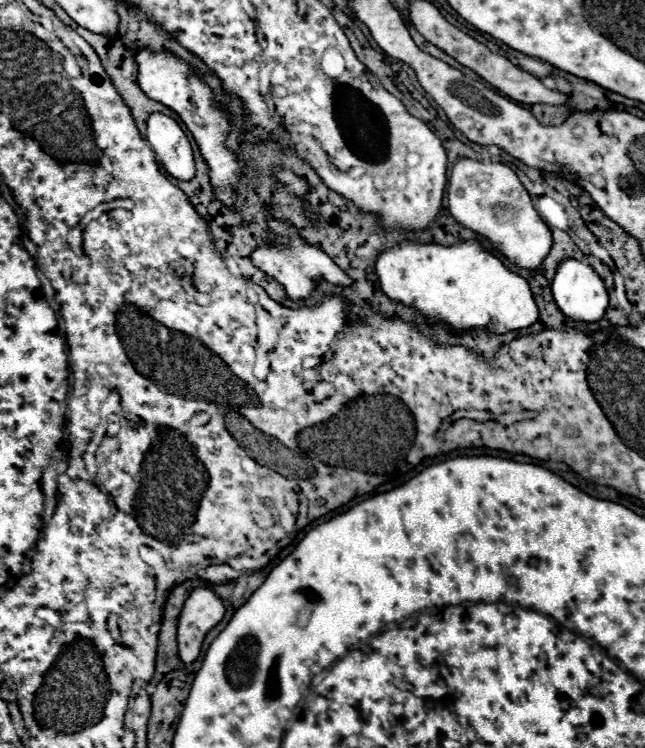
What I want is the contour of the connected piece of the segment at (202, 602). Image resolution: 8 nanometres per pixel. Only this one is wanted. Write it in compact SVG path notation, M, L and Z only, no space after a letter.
M196 587L178 619L178 653L184 663L192 663L202 649L206 633L224 617L222 599L208 587Z

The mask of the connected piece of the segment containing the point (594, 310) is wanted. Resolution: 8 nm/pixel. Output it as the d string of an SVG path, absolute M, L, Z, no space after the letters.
M564 259L562 263L558 263L556 275L552 279L552 293L562 313L566 317L572 317L574 321L584 321L584 323L600 321L608 307L608 293L604 281L594 271L594 267L588 265L584 259Z

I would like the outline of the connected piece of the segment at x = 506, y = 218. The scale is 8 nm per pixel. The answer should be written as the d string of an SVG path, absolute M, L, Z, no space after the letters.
M460 159L453 166L447 185L448 211L460 225L488 237L510 261L520 267L532 269L542 263L552 247L550 227L532 207L528 191L508 165Z

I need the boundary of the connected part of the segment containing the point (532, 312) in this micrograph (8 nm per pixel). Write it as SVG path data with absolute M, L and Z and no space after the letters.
M476 239L456 245L402 241L378 255L376 271L384 293L394 301L416 307L428 323L440 319L456 331L474 327L494 331L494 323L500 323L500 333L506 333L538 321L538 307L528 281L510 271L500 257L486 251Z

